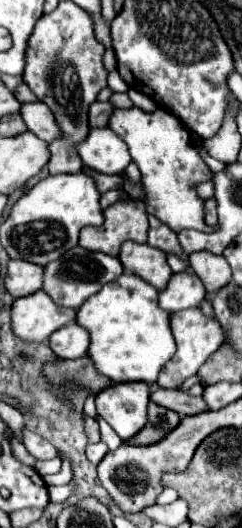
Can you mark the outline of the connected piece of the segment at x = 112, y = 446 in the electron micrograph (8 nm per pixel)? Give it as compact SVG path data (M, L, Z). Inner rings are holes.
M97 416L97 422L99 422L99 426L101 426L101 440L109 446L109 450L117 450L123 442L121 442L121 438L113 432L113 428L101 418L101 416Z

